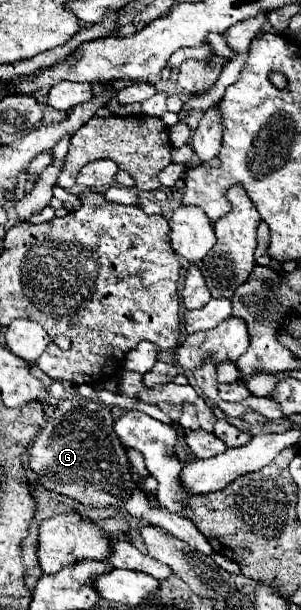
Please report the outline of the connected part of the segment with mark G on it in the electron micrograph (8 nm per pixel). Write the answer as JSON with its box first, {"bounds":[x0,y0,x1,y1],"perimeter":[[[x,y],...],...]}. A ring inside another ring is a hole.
{"bounds":[29,398,215,556],"perimeter":[[[85,398],[61,400],[53,416],[41,426],[37,438],[29,448],[29,468],[37,474],[39,484],[45,486],[47,490],[61,492],[87,506],[123,508],[131,516],[147,520],[153,526],[159,526],[165,532],[177,536],[179,540],[183,540],[201,554],[211,556],[215,552],[193,522],[177,514],[171,514],[163,506],[151,506],[149,500],[131,482],[127,452],[113,430],[111,410],[97,402]]]}

